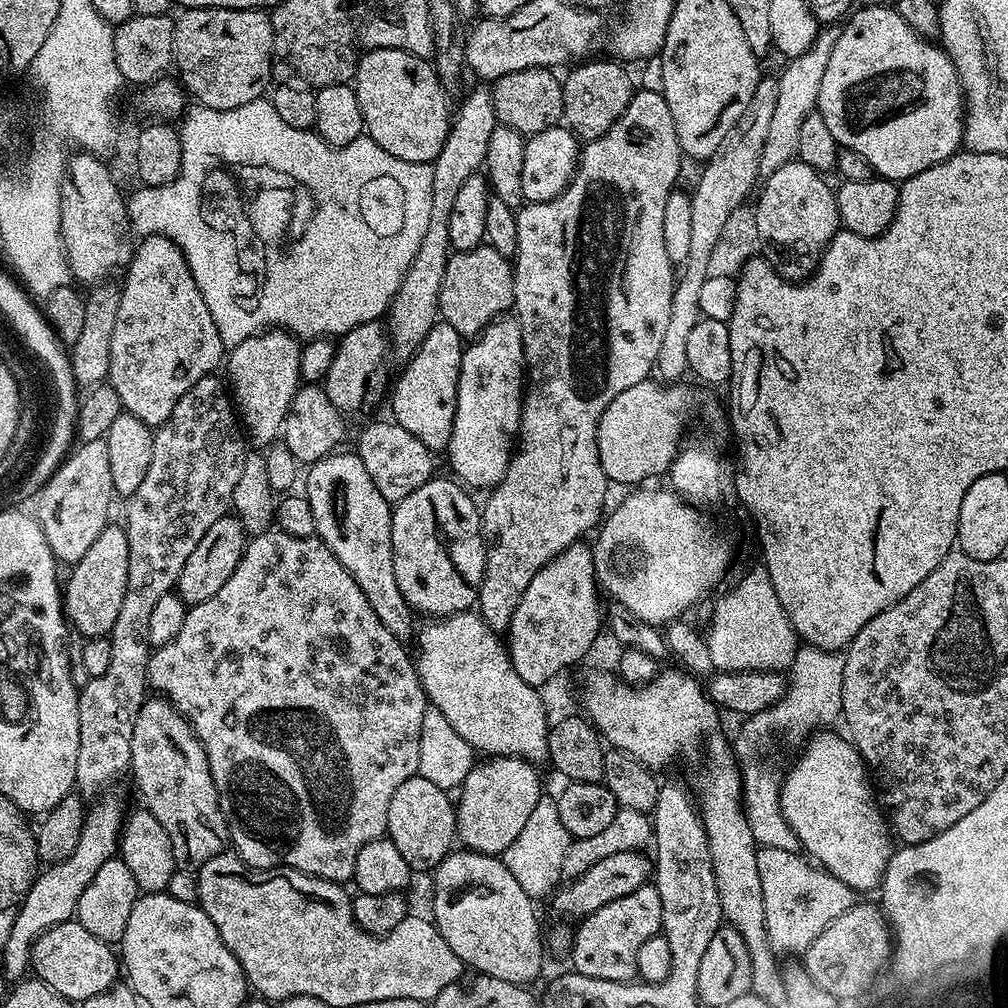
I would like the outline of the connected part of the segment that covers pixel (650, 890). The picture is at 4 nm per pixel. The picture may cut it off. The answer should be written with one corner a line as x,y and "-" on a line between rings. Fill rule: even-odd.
651,883
644,884
634,890
634,894
626,894
622,898
614,898
614,902
606,902
606,906
598,906
598,910
577,924
580,925
575,925
570,953
571,967
575,971
610,982
626,984
635,981
642,942
661,935
662,903
658,890

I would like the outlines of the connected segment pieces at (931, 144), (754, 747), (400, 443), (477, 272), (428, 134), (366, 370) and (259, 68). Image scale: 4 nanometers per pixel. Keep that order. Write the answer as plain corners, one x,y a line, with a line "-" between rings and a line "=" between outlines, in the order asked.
860,6
843,21
838,34
838,42
834,42
834,51
830,53
830,63
826,65
826,74
822,78
822,90
818,90
816,108
822,114
822,118
826,118
826,127
830,129
830,134
834,134
836,143
841,148
849,148
858,154
862,154
862,158
866,158
870,162
873,173
885,180
893,182
909,180
914,174
922,174
922,170
930,170
930,166
950,158
962,148
964,92
960,88
960,79
956,73
954,62
939,43
929,42
914,30
910,30
910,26
906,26
906,22
897,14
895,7
=
801,645
797,647
795,661
788,669
788,679
785,685
783,696
775,699
766,710
759,711
758,714
747,717
738,732
738,736
733,739
733,751
736,753
737,761
740,765
740,778
743,782
744,812
750,822
751,833
759,847
766,847
778,850
785,850
791,853
801,851
800,840
793,834
792,828
786,822
781,810
779,775
770,771
768,760
765,755
770,746
770,740
778,736
788,736
792,740
805,739
811,731
818,727
827,727
841,717
842,710
842,675
845,669
844,654
839,652
824,651
812,645
=
385,420
368,425
359,434
354,448
378,492
389,504
395,504
433,477
435,455
424,443
419,442
414,434
402,429
396,421
=
485,242
477,248
465,252
453,251
446,262
446,274
442,274
442,290
440,291
439,319
443,323
454,326
461,338
476,338
493,321
499,321
509,311
514,302
513,265
509,257
498,254
491,244
=
369,48
356,61
354,87
358,106
362,110
364,132
371,140
378,142
378,146
382,146
386,154
402,158
402,162
419,164
431,164
438,158
448,137
450,108
448,112
448,100
444,97
445,85
441,84
435,67
425,57
416,56
406,50
=
379,321
359,324
339,339
334,361
327,371
327,378
322,382
322,387
340,413
348,414
368,408
381,398
384,390
387,391
390,382
384,354
384,348
386,352
387,346
387,335
=
185,8
175,17
174,68
180,71
178,80
197,105
214,110
234,110
246,102
261,99
273,83
272,18
259,8

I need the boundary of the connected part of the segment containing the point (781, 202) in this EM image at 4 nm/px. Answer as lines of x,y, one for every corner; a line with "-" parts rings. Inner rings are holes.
798,158
787,160
778,170
767,173
764,189
760,197
754,203
754,213
757,220
760,243
766,251
766,259
776,268
776,273
783,276
785,280
799,282
809,279
816,267
820,265
820,257
828,248
828,243
841,231
842,225
838,206
836,205
836,194
833,185
828,185
823,175
815,172
810,166
806,166

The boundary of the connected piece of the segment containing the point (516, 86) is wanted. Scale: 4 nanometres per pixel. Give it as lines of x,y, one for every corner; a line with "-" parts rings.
546,68
514,70
514,74
502,74
502,78
491,81
490,91
494,102
494,114
503,127
518,130
527,138
547,128
557,127
564,114
561,77

